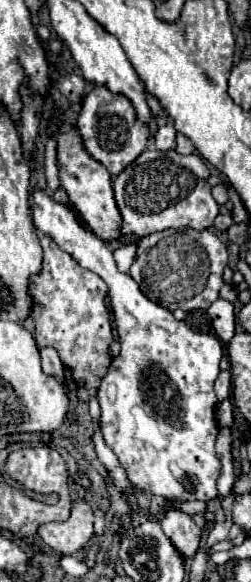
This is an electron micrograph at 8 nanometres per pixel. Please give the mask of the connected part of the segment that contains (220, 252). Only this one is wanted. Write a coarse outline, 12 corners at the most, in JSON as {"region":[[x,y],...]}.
{"region":[[213,230],[137,240],[129,276],[169,312],[219,298],[227,248]]}

